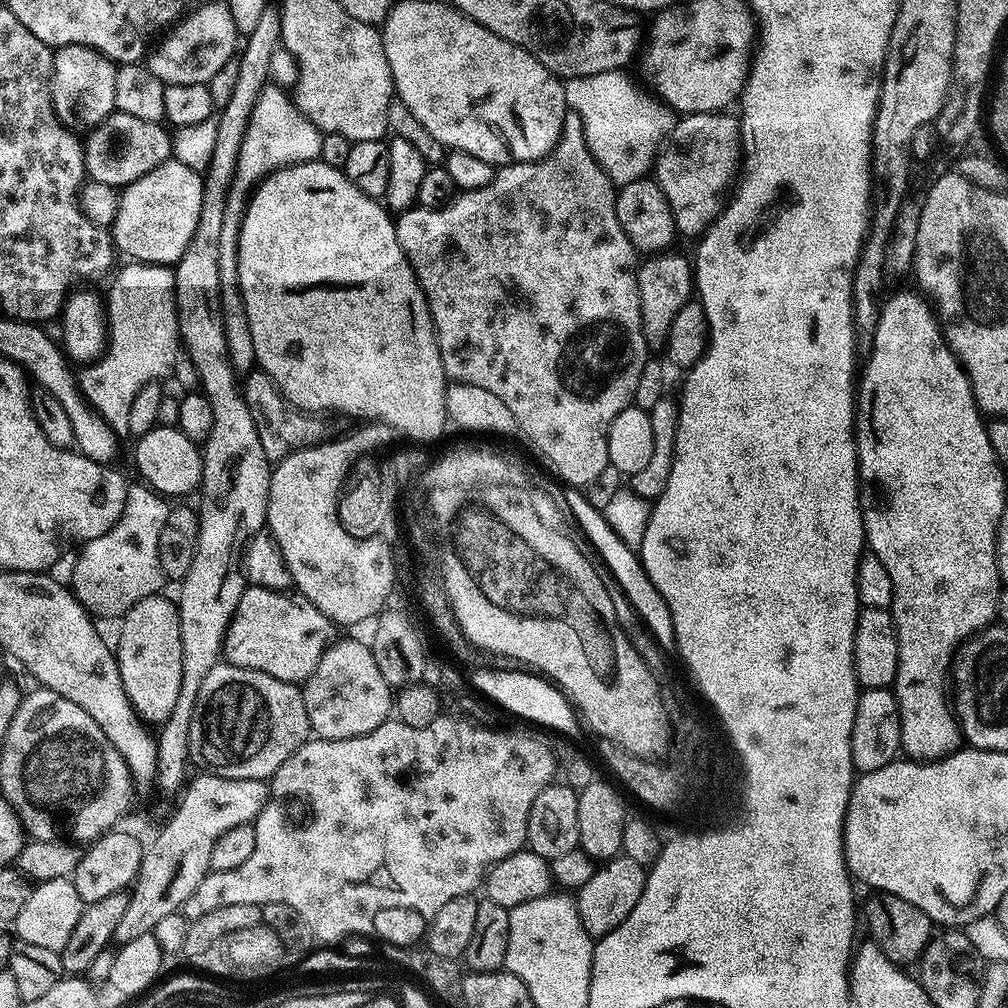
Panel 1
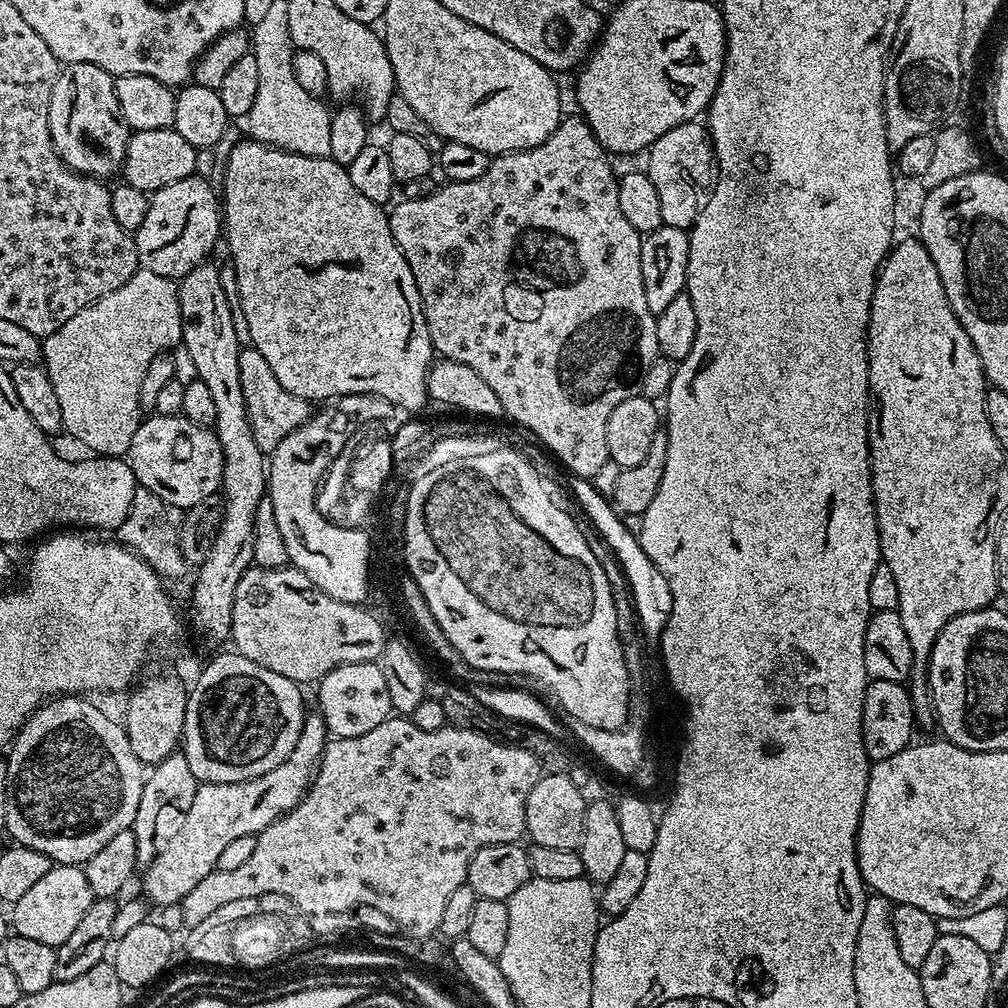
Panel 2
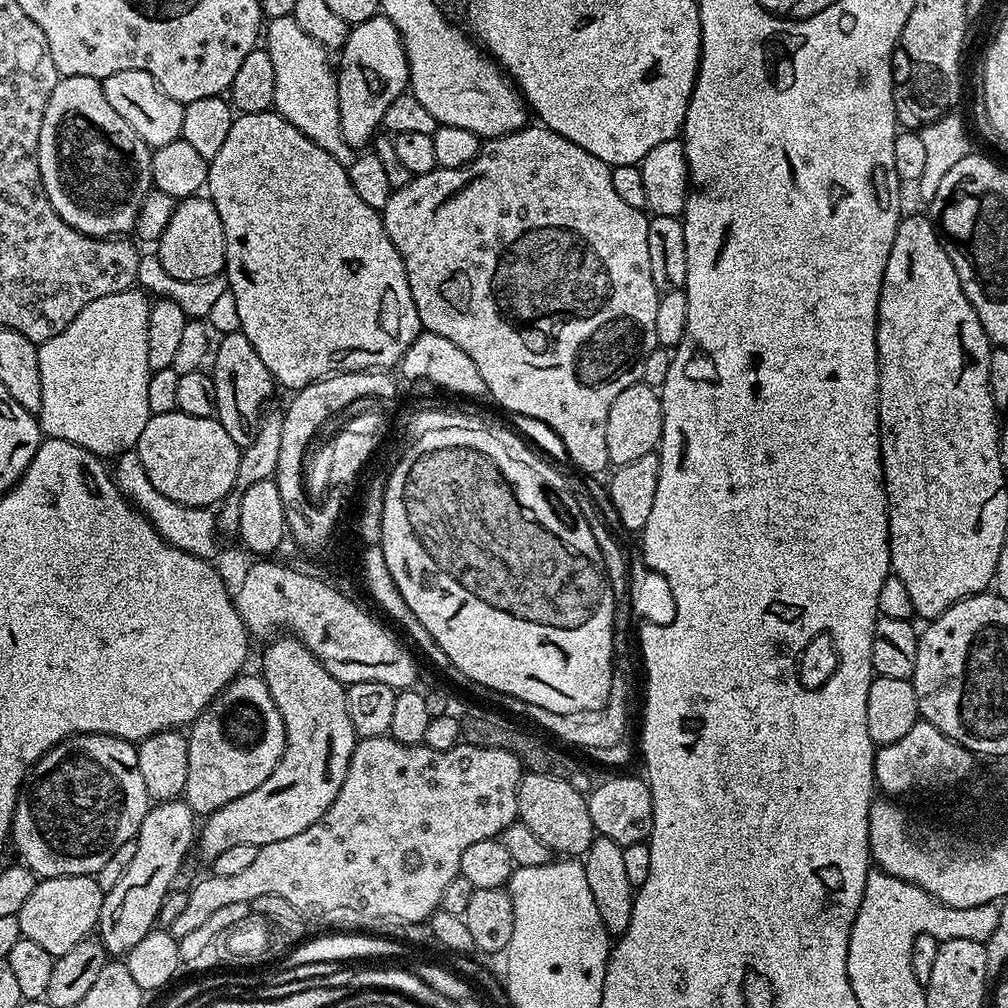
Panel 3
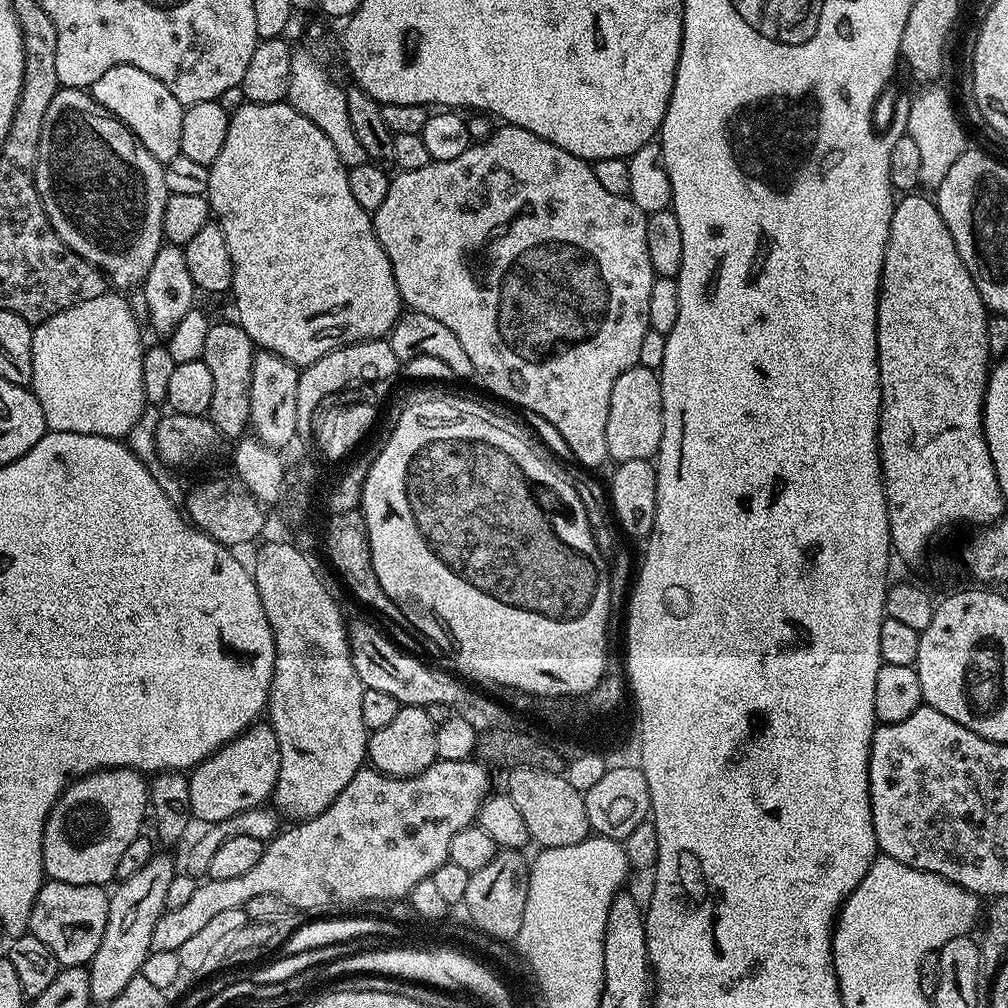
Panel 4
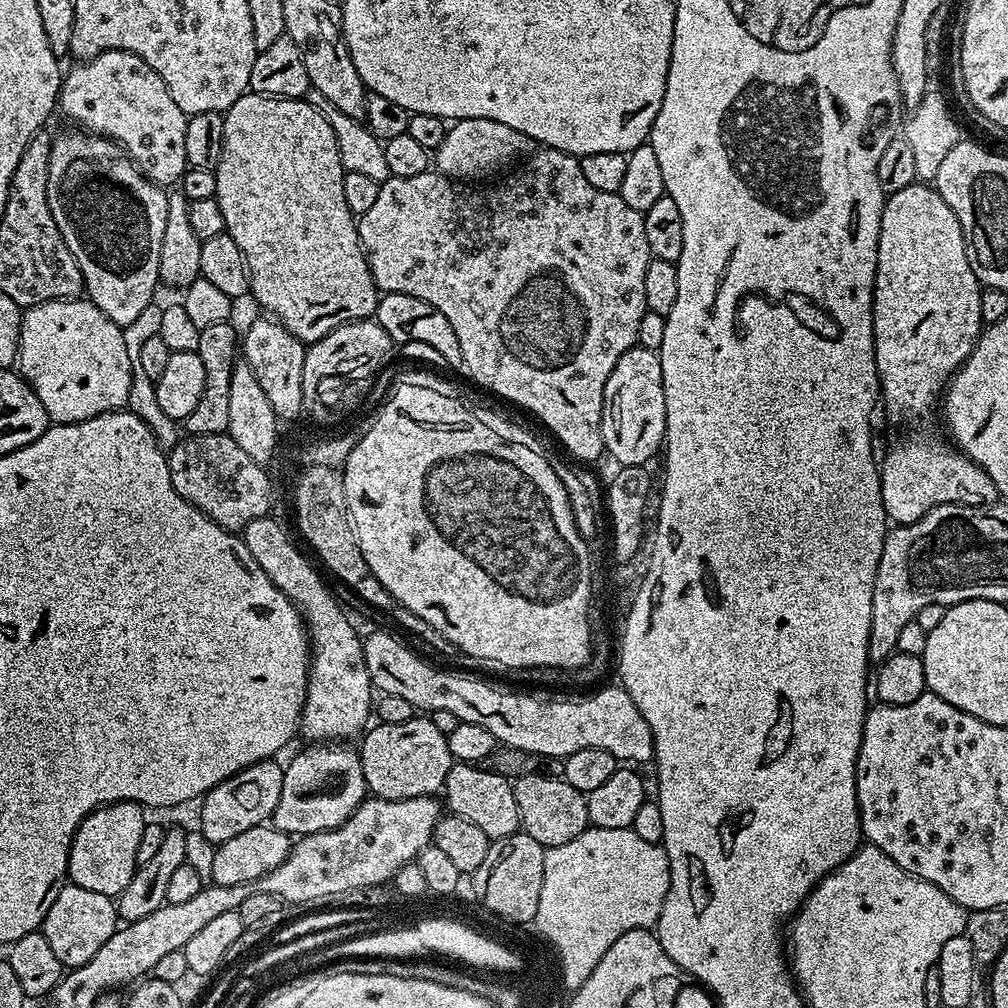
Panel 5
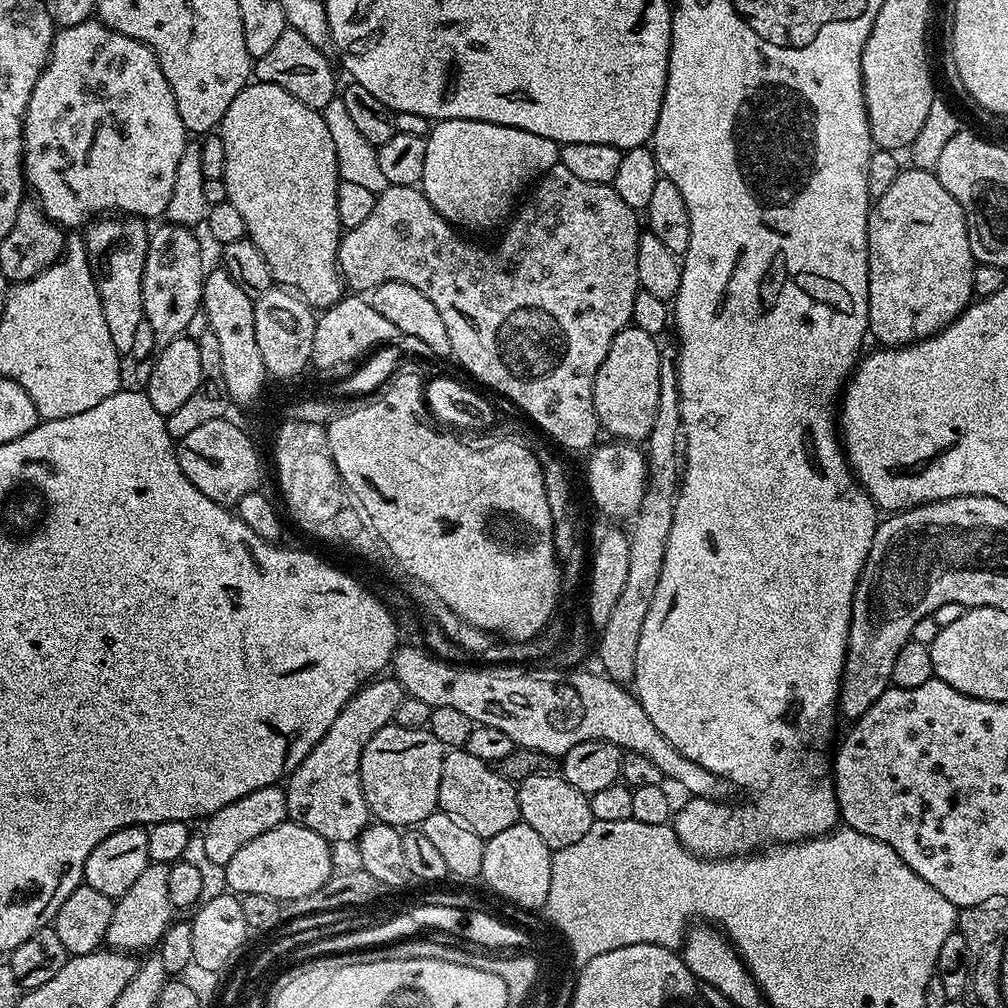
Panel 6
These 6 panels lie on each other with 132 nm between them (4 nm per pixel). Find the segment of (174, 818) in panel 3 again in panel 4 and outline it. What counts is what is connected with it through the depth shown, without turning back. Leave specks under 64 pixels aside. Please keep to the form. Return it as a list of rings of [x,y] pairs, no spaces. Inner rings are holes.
[[[154,854],[150,862],[146,862],[146,866],[138,870],[138,874],[134,874],[134,878],[121,880],[111,889],[102,943],[98,945],[92,963],[87,965],[93,1005],[106,1006],[114,998],[118,998],[122,990],[126,990],[130,978],[140,975],[140,968],[152,951],[154,926],[166,911],[166,889],[177,875],[178,868],[170,857]]]

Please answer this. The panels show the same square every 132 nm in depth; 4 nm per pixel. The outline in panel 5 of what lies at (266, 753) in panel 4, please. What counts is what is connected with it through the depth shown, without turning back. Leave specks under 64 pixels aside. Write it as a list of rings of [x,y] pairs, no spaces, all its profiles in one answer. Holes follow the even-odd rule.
[[[275,759],[263,760],[249,768],[243,768],[238,774],[226,778],[218,786],[214,786],[199,801],[200,832],[215,846],[226,842],[226,838],[234,838],[250,826],[258,826],[271,821],[274,806],[278,806],[278,797],[282,794],[282,778],[284,768],[276,765]]]

